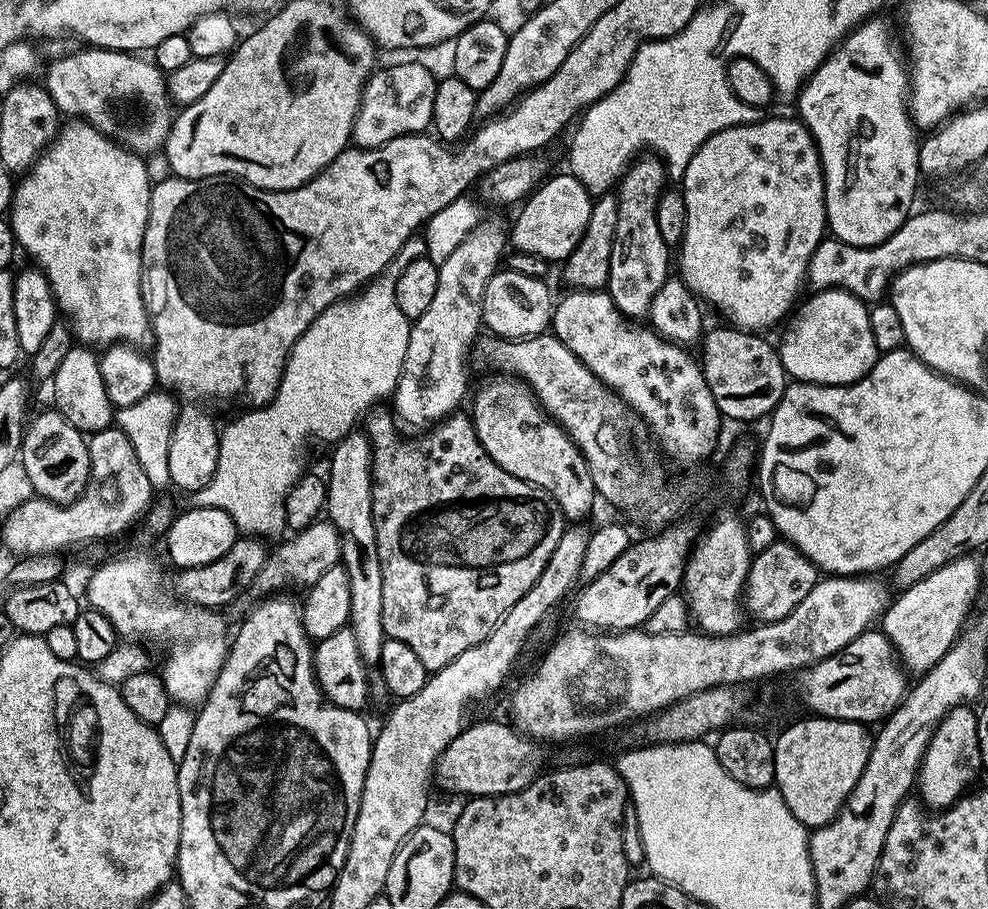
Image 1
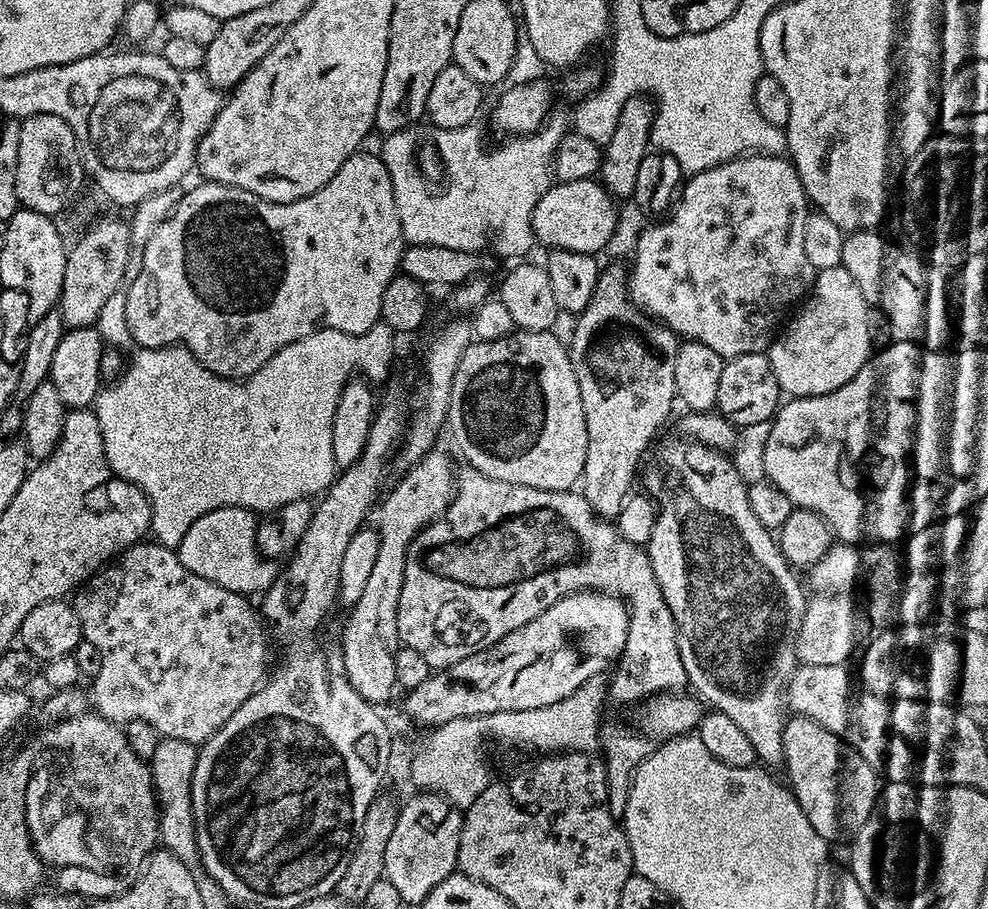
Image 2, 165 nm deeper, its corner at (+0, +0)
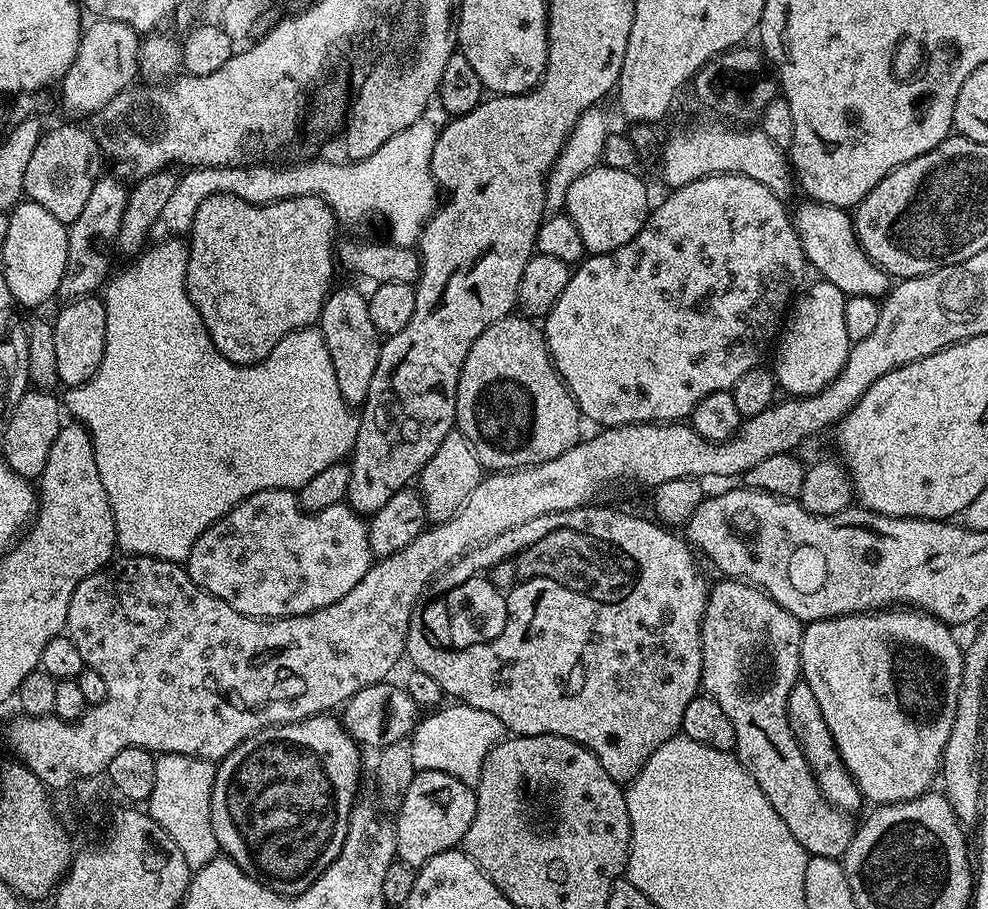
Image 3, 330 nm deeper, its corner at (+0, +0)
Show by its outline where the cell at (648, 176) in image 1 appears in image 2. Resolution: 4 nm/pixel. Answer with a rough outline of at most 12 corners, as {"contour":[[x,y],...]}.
{"contour":[[605,263],[568,357],[582,495],[616,518],[677,407],[678,337]]}

